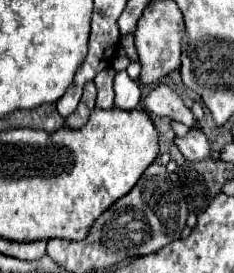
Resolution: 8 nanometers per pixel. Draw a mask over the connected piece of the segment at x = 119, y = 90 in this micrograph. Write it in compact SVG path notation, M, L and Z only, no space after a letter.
M118 71L114 77L114 107L118 109L136 109L140 103L140 87L128 77L126 71Z

